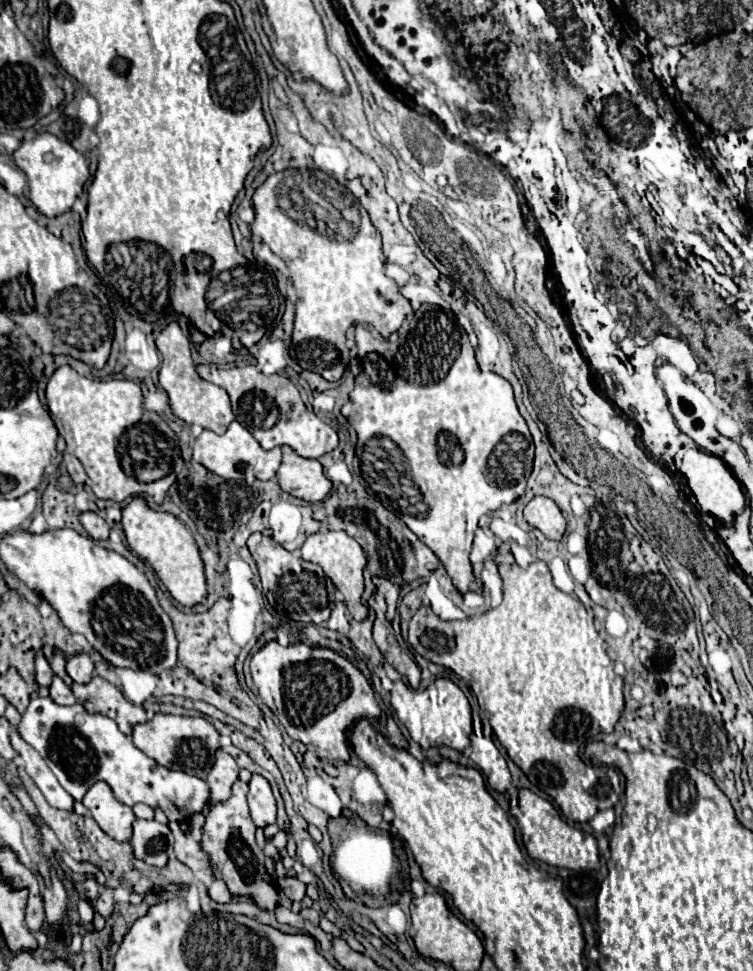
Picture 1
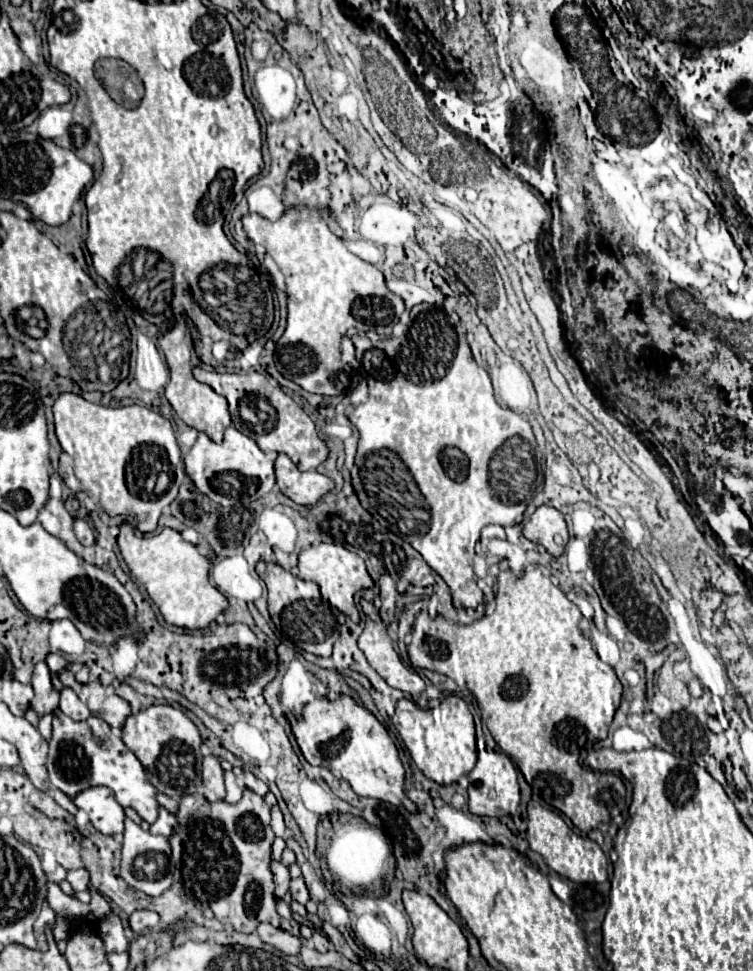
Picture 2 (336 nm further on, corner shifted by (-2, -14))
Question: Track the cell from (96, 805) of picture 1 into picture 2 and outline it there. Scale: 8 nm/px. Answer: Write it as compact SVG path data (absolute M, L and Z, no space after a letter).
M104 786L88 788L74 798L74 804L88 814L94 828L100 830L102 834L114 836L124 832L126 814L124 808L116 802L112 790Z

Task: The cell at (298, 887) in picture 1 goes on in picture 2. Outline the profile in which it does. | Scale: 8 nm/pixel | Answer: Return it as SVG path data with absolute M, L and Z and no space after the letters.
M302 876L290 882L290 894L300 904L306 904L308 902L308 890L306 890L306 884L304 884L304 878Z

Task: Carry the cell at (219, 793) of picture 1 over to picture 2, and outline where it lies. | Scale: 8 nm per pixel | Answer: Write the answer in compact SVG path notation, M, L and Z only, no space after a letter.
M212 754L204 756L204 764L202 764L202 794L210 800L210 802L218 802L226 798L226 788L224 788L224 770L220 766L220 760Z

